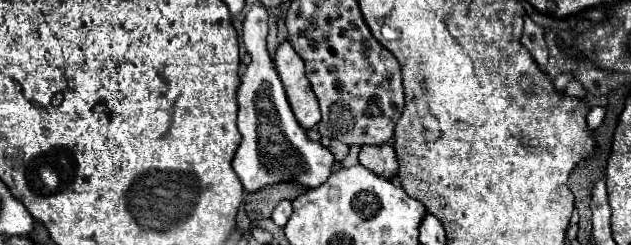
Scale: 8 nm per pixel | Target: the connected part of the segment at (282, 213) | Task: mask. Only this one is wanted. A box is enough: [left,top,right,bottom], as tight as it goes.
[271,201,291,227]

